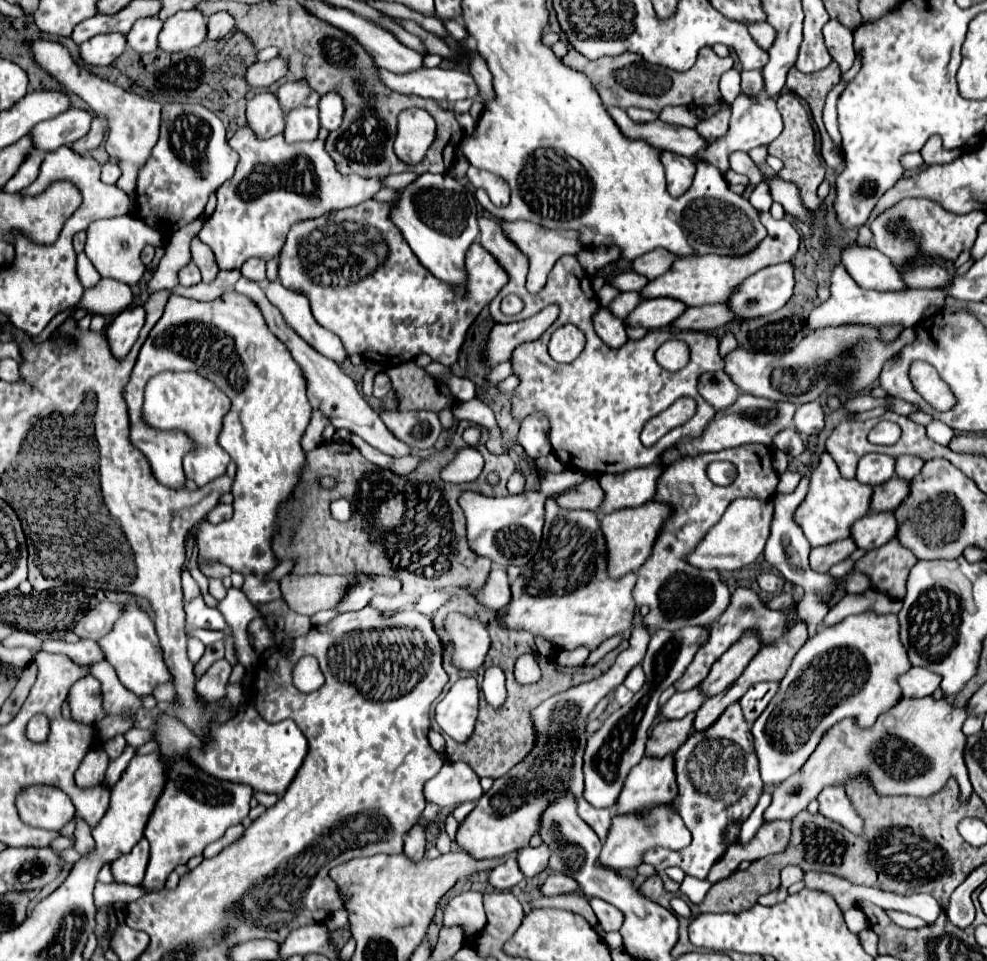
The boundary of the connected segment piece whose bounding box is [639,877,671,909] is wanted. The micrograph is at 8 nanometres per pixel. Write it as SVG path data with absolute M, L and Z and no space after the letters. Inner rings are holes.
M651 877L651 879L643 881L643 885L639 887L639 893L641 893L643 897L647 897L647 899L659 903L659 905L663 905L665 909L671 909L671 907L669 907L671 893L667 893L667 891L663 889L663 881L661 881L659 877Z

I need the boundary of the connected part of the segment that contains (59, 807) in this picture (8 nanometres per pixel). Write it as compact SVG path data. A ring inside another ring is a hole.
M33 785L21 790L16 807L24 823L49 831L61 831L76 812L68 795L50 785Z

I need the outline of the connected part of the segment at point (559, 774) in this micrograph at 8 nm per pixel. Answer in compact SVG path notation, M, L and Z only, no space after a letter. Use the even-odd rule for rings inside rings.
M637 623L631 631L629 647L619 653L613 667L605 675L589 683L571 687L569 691L543 701L543 705L533 711L533 723L537 729L535 749L503 779L495 779L493 787L483 793L477 807L459 823L455 843L461 851L469 853L473 859L497 859L521 847L527 847L531 835L535 835L535 829L539 829L541 813L555 797L573 793L579 799L583 795L583 749L587 741L587 715L593 711L601 697L623 683L631 667L643 661L649 637L649 629L643 623Z

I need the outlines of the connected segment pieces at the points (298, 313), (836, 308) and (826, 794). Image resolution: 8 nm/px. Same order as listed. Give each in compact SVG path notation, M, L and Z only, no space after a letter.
M279 281L269 283L265 289L265 295L269 297L269 301L275 307L279 307L287 325L291 325L297 331L297 335L301 335L315 351L323 353L327 359L331 359L339 365L349 357L343 347L343 341L339 337L335 337L335 333L323 329L313 319L307 297L303 297L301 293L295 293L291 289L285 289Z
M833 267L831 275L831 297L811 311L811 315L805 321L805 329L813 333L815 329L825 327L841 327L841 325L881 325L881 323L903 323L905 327L917 325L923 311L929 305L941 307L945 299L943 291L927 291L927 289L907 289L901 293L879 293L871 289L859 287L849 273L841 267Z
M835 785L835 787L827 787L819 793L817 797L819 801L819 813L841 823L845 829L859 833L863 831L863 821L859 819L859 815L855 813L851 801L845 795L845 787L843 785Z

